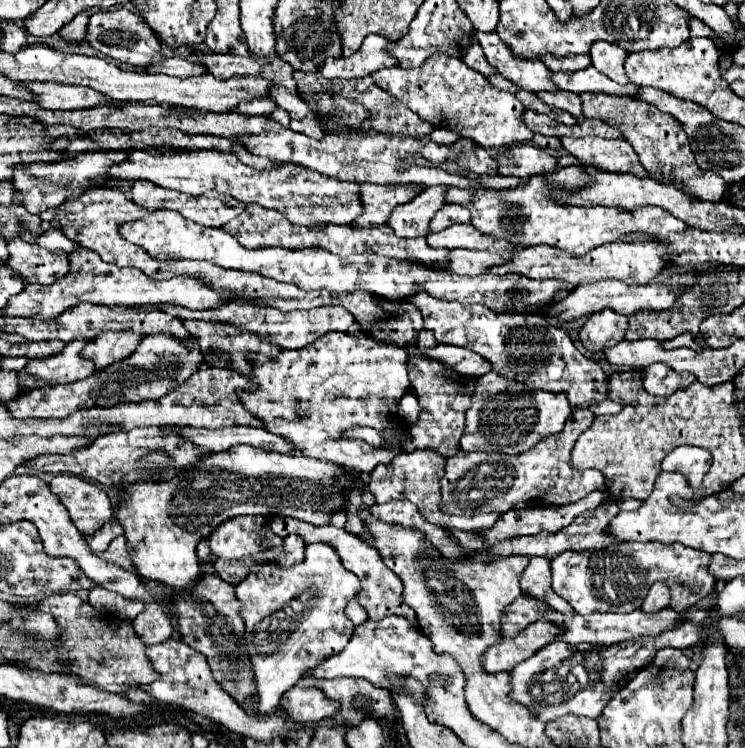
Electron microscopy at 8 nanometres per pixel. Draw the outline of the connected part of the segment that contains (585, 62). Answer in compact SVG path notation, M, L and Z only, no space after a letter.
M567 55L567 57L557 57L557 59L541 59L551 71L565 71L565 73L573 73L573 71L581 71L587 69L591 65L591 57L589 55Z

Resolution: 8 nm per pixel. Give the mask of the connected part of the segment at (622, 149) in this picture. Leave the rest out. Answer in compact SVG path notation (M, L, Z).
M561 137L561 145L567 153L577 157L581 163L591 165L607 173L635 173L645 177L637 153L633 147L621 139L603 139L603 137Z

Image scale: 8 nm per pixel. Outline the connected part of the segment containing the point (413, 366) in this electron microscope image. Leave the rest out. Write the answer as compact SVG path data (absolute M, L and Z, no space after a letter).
M409 355L407 369L415 397L421 403L421 415L417 423L409 425L409 439L413 439L413 443L409 443L405 451L437 449L445 457L455 455L455 451L459 449L459 439L463 435L465 411L469 409L469 393L473 393L475 379L459 375L457 371L443 367L435 359L419 357L419 355Z

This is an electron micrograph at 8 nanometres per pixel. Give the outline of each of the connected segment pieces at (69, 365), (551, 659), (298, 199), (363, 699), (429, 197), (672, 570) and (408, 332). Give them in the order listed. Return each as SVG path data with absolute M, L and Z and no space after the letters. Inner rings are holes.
M73 339L65 343L61 353L43 357L43 359L31 359L29 367L21 371L21 375L37 375L41 377L41 383L29 383L27 391L43 385L57 385L57 383L73 383L77 379L85 379L95 373L95 365L91 359L85 359L81 355L83 347L89 343L89 339Z
M683 621L679 627L673 627L673 629L667 629L663 631L661 635L643 635L643 637L635 637L635 639L627 639L627 641L621 641L621 643L615 643L615 645L595 645L591 647L591 651L579 651L575 649L573 645L569 643L563 643L563 641L553 641L545 647L541 647L535 655L531 655L529 659L521 661L509 675L511 675L511 693L509 697L515 701L515 703L521 703L523 707L527 707L529 711L533 711L537 715L537 719L541 721L553 721L553 719L559 719L567 713L573 713L573 715L579 715L579 717L591 717L591 719L597 719L603 711L603 707L609 703L609 699L619 691L623 689L631 679L633 675L637 675L637 671L641 671L645 665L649 665L655 657L655 653L663 647L675 647L675 649L685 649L685 647L693 647L693 645L701 645L705 641L705 629L699 627L699 625L693 625L691 621ZM581 665L583 667L583 673L585 673L585 683L581 683L575 675L573 675L573 669Z
M135 149L125 163L113 167L111 179L145 179L187 195L219 191L245 205L257 203L267 209L277 209L295 225L353 223L359 215L363 215L359 183L337 181L295 163L283 163L281 167L257 171L249 165L243 165L235 153L223 151L193 151L193 155L149 155L145 149Z
M309 673L301 677L299 687L317 687L321 689L329 699L339 701L341 709L339 715L345 725L353 727L359 725L365 719L391 719L395 713L391 695L387 689L375 687L373 683L365 679L351 679L351 677L339 677L339 679L313 679Z
M445 185L427 187L413 201L395 207L387 225L393 227L397 237L425 237L425 231L429 231L429 221L433 219L435 211L439 211L447 203L447 189L449 187Z
M621 541L595 551L563 551L551 559L553 591L571 603L571 607L589 615L593 611L629 613L641 607L649 587L657 579L669 581L670 607L676 612L689 603L697 603L715 591L715 579L707 571L709 553L685 547L681 543L665 545L659 541Z
M357 291L357 299L353 295L341 297L341 305L357 319L357 323L361 325L363 331L371 333L377 339L397 343L401 347L405 343L415 343L417 341L417 331L423 329L421 313L417 311L417 307L413 307L411 303L405 303L405 301L377 299L377 295L369 295L367 291Z

